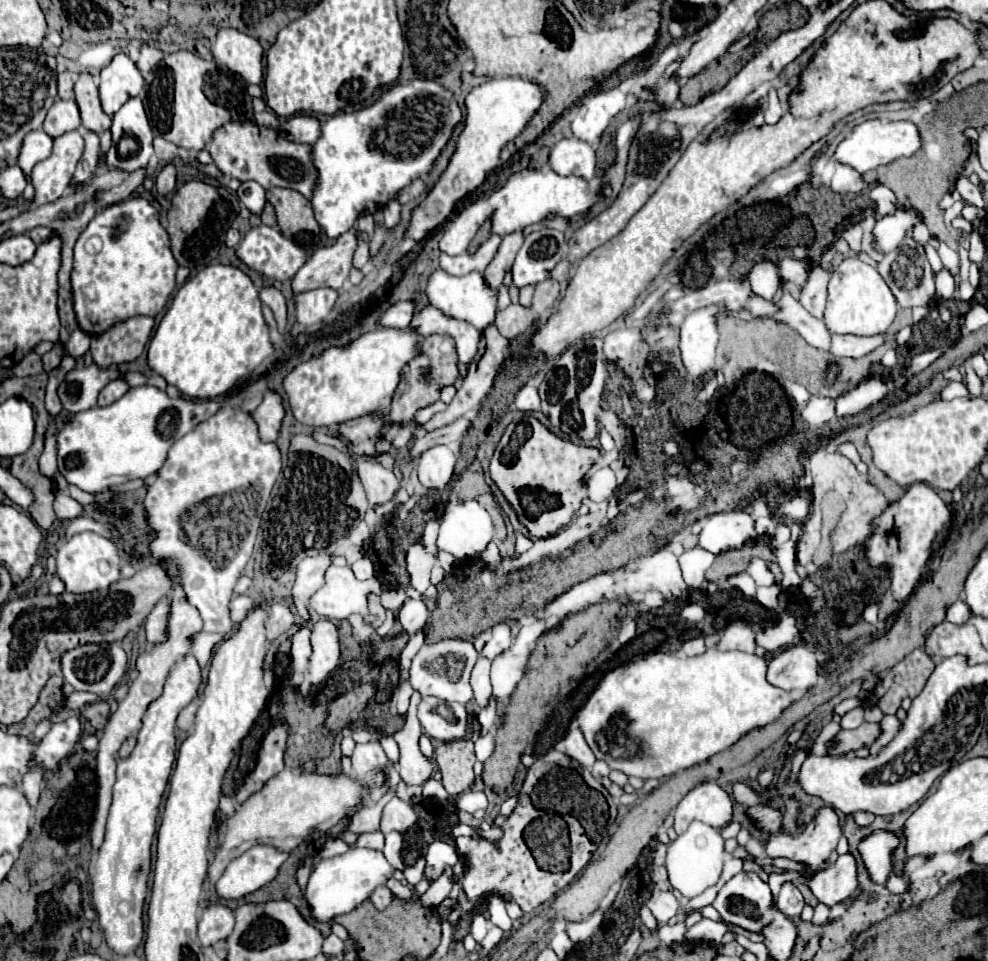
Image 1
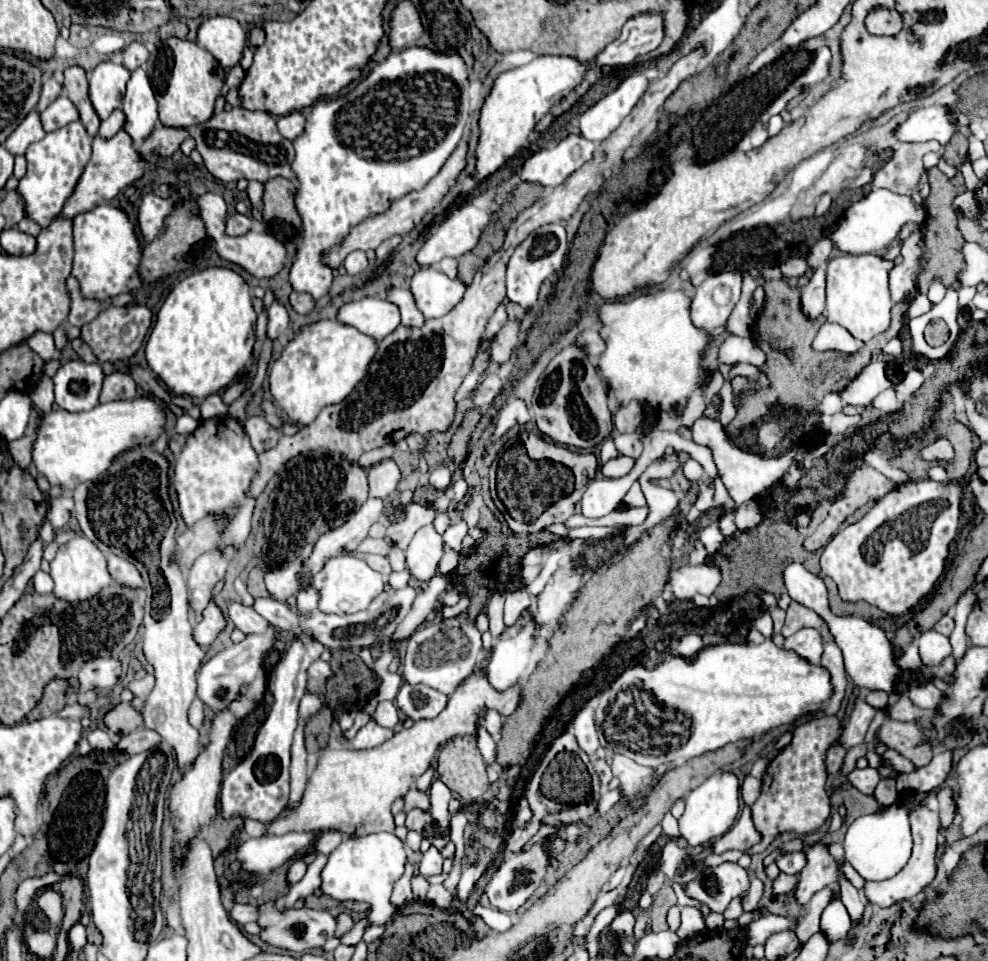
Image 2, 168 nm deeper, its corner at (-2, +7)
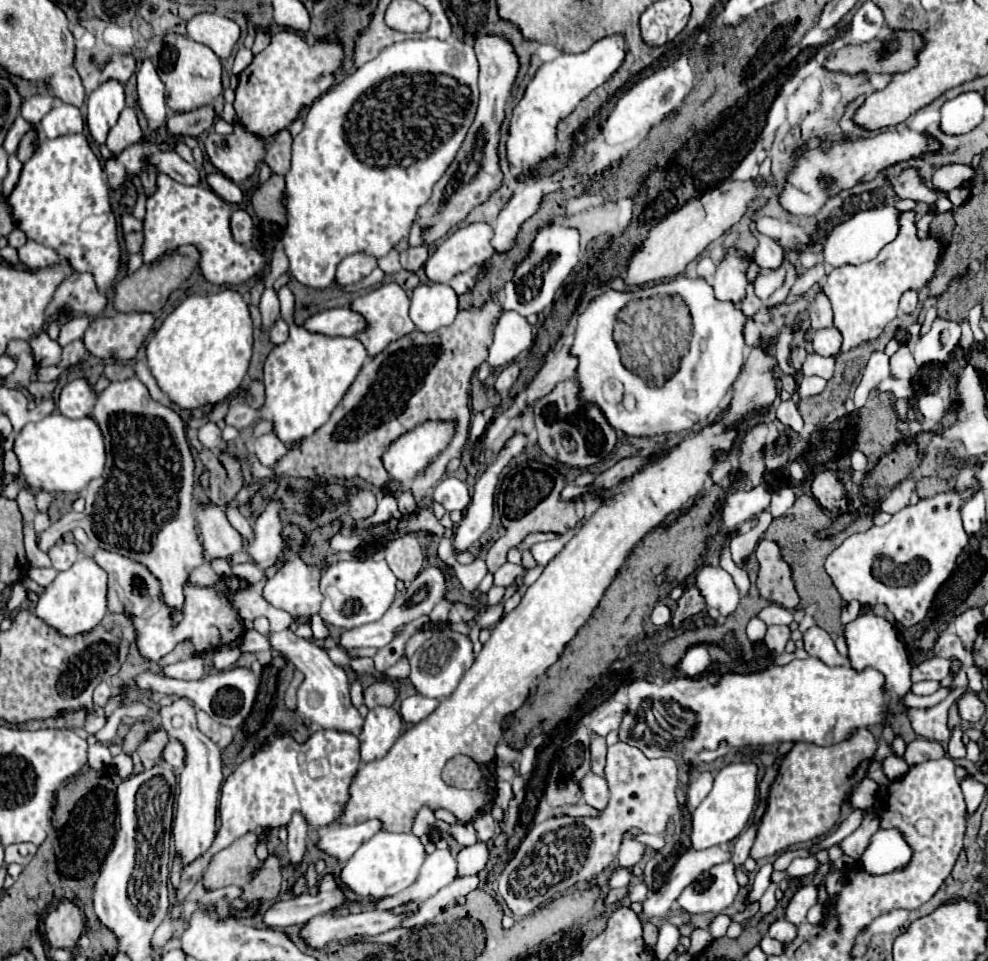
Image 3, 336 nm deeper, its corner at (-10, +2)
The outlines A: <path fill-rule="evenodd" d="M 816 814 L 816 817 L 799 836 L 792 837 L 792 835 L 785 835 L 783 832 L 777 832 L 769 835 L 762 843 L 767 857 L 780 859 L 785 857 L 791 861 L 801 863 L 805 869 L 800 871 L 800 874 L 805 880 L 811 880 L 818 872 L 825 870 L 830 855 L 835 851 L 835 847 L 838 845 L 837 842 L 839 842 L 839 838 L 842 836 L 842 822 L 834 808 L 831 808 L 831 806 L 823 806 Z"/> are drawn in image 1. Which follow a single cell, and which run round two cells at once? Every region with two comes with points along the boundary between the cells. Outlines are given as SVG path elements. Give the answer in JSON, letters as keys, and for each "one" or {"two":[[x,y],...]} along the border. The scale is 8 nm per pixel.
{"A":"one"}

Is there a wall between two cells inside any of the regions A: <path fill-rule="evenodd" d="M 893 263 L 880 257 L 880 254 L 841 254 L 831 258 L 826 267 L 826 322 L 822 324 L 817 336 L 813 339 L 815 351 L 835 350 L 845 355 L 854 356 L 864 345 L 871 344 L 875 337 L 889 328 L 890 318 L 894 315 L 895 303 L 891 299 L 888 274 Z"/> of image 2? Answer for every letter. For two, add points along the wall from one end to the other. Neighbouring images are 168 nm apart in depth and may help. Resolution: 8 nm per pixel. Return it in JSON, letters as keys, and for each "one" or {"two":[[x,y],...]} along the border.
{"A":{"two":[[826,321],[839,323],[864,344]]}}

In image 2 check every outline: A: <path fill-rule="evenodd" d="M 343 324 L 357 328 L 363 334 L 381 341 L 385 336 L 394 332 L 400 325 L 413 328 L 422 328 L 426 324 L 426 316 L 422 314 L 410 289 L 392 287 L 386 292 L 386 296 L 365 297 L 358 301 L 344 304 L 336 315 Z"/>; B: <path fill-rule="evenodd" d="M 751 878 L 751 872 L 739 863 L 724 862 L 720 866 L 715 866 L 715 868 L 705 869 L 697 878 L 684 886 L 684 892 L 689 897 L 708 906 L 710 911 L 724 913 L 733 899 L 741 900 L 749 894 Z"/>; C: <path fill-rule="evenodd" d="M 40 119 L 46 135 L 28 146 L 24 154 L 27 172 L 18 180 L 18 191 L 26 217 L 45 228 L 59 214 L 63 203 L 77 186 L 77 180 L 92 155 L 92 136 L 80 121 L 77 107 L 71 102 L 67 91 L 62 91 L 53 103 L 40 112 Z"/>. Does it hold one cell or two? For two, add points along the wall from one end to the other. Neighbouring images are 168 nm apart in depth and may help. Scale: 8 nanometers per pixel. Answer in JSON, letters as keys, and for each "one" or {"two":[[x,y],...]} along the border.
{"A":{"two":[[385,296],[398,307],[401,324]]},"B":"one","C":{"two":[[79,121],[72,121],[46,133]]}}

